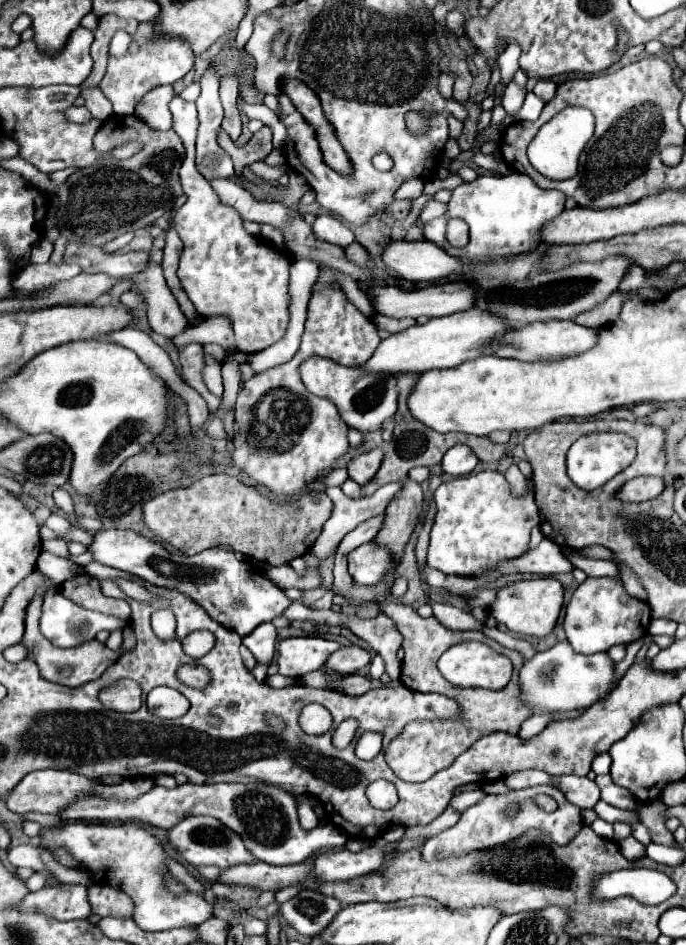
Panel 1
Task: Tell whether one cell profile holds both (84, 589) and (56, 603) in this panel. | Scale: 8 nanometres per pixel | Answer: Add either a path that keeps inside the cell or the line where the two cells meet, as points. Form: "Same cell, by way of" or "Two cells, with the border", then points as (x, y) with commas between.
Two cells, with the border (58, 588), (73, 603), (91, 611), (98, 611), (99, 613), (118, 617), (128, 624)

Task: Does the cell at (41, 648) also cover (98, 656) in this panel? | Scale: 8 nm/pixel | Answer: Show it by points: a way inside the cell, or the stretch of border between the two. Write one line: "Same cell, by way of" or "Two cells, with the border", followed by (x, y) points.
Same cell, by way of (92, 656)

